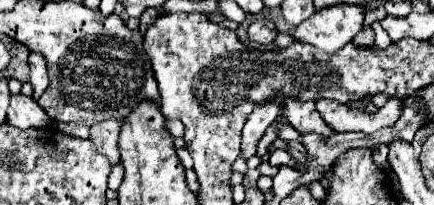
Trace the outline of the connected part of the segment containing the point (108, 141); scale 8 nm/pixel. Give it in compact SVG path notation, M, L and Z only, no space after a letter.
M105 120L101 124L95 124L89 130L89 140L93 142L95 150L109 158L111 166L119 164L119 152L117 152L117 132L121 128L119 120Z

